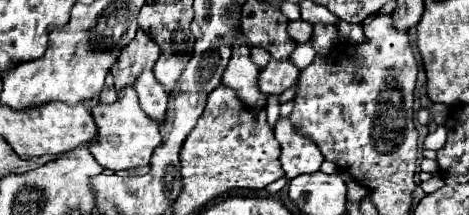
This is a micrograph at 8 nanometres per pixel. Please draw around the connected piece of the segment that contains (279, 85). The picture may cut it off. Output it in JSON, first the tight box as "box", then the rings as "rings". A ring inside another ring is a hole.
{"box":[258,59,300,95],"rings":[[[270,59],[264,69],[258,73],[258,89],[266,95],[280,95],[290,89],[300,77],[300,71],[292,65],[292,61],[276,61]]]}

